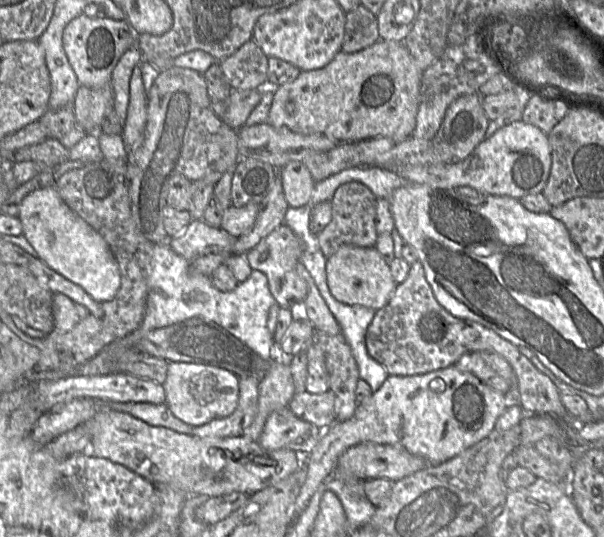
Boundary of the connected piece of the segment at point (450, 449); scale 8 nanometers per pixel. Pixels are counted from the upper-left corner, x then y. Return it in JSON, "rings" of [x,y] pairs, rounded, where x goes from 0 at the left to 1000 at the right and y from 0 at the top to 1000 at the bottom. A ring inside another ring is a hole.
{"rings":[[[748,680],[737,687],[728,687],[697,698],[682,698],[682,700],[644,698],[626,728],[619,730],[611,743],[608,743],[599,752],[591,756],[586,773],[579,780],[573,784],[555,786],[545,797],[536,801],[535,810],[531,812],[526,827],[512,847],[508,886],[488,935],[488,965],[507,946],[507,942],[512,937],[512,931],[515,929],[522,914],[528,909],[528,905],[536,898],[540,898],[543,892],[551,888],[551,879],[555,881],[555,872],[558,868],[560,855],[565,849],[565,845],[571,842],[575,836],[603,823],[618,823],[632,829],[664,831],[669,836],[672,836],[677,844],[700,851],[709,860],[710,866],[727,866],[752,853],[773,834],[783,831],[785,827],[788,827],[790,823],[796,821],[800,816],[808,812],[818,799],[818,791],[825,777],[829,775],[829,771],[836,765],[841,754],[843,754],[841,741],[836,734],[810,721],[808,717],[795,709],[783,696],[760,689],[753,680]]]}

